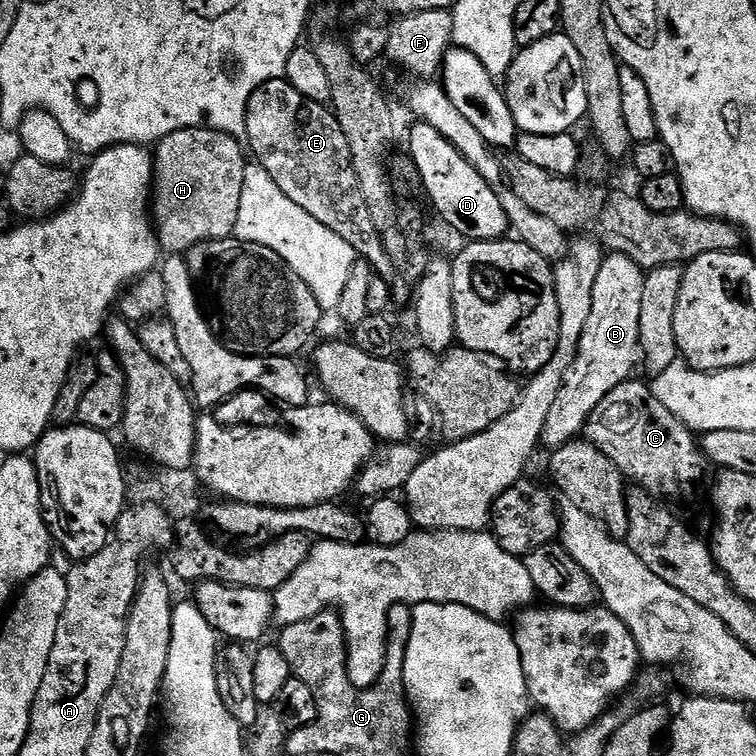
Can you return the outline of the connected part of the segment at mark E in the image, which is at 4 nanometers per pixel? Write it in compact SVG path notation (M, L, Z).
M280 77L264 83L251 95L247 104L246 130L245 139L251 155L253 152L257 164L270 174L286 198L349 242L357 257L369 262L373 273L390 286L395 307L409 305L414 298L413 287L386 253L363 197L350 142L342 126L338 125L335 113L327 105L299 94L288 80Z

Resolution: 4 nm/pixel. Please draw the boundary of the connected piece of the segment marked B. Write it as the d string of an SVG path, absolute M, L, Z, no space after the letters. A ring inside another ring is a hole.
M617 252L605 255L602 270L598 270L598 282L594 282L594 306L576 351L576 361L570 366L562 390L558 390L558 398L554 398L554 407L546 418L542 444L548 450L561 448L577 439L602 398L633 379L635 372L632 371L642 360L638 317L642 311L645 275L645 269L639 268L630 258Z

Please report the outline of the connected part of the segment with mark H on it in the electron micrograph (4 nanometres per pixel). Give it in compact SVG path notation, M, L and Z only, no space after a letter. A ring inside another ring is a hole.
M187 128L178 130L166 138L162 138L154 148L154 175L152 178L152 199L150 201L150 211L154 217L154 227L156 229L156 239L160 241L161 249L168 254L187 254L194 246L198 246L207 240L226 240L236 231L238 222L238 206L242 206L242 186L246 178L246 170L249 161L244 160L246 148L239 140L235 140L230 134L222 134L218 130L209 128Z

